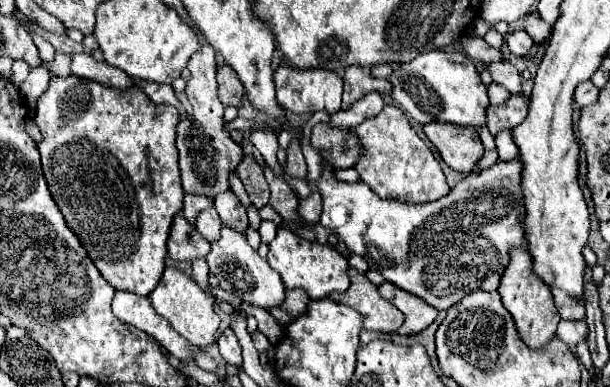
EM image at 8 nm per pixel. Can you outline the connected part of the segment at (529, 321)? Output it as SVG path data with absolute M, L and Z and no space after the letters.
M519 246L519 248L511 250L511 260L499 282L499 294L503 298L503 306L511 312L511 316L515 320L521 340L529 348L541 348L555 336L557 322L561 318L559 318L559 312L555 310L549 286L533 272L533 262L531 262L531 254L529 254L527 246Z

